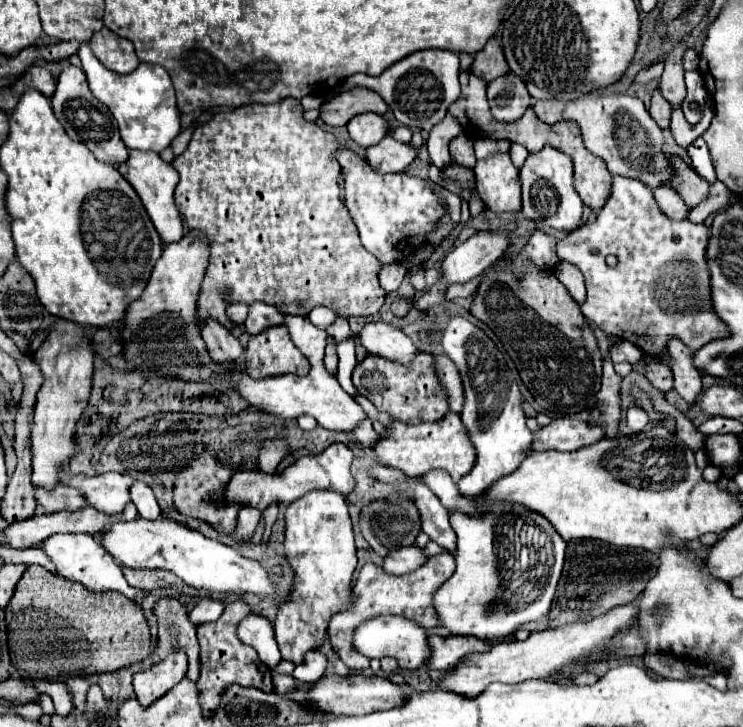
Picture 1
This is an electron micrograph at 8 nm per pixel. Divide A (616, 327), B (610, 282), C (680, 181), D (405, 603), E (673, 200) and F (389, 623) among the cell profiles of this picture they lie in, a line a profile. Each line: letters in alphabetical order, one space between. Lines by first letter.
A B
C
D
E
F

